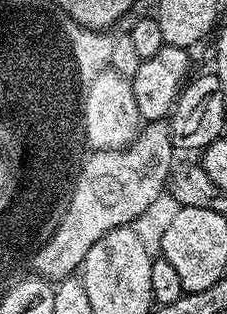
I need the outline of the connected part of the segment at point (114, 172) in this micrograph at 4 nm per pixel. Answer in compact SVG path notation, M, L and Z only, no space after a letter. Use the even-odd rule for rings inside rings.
M166 122L147 123L139 132L139 136L129 146L121 151L95 151L82 160L82 164L75 178L74 187L64 210L64 215L57 225L53 237L48 244L40 249L41 253L35 259L38 270L36 276L48 281L58 281L74 276L80 270L93 245L118 227L134 224L164 194L167 180L171 177L171 168L177 152L171 143L171 129Z

